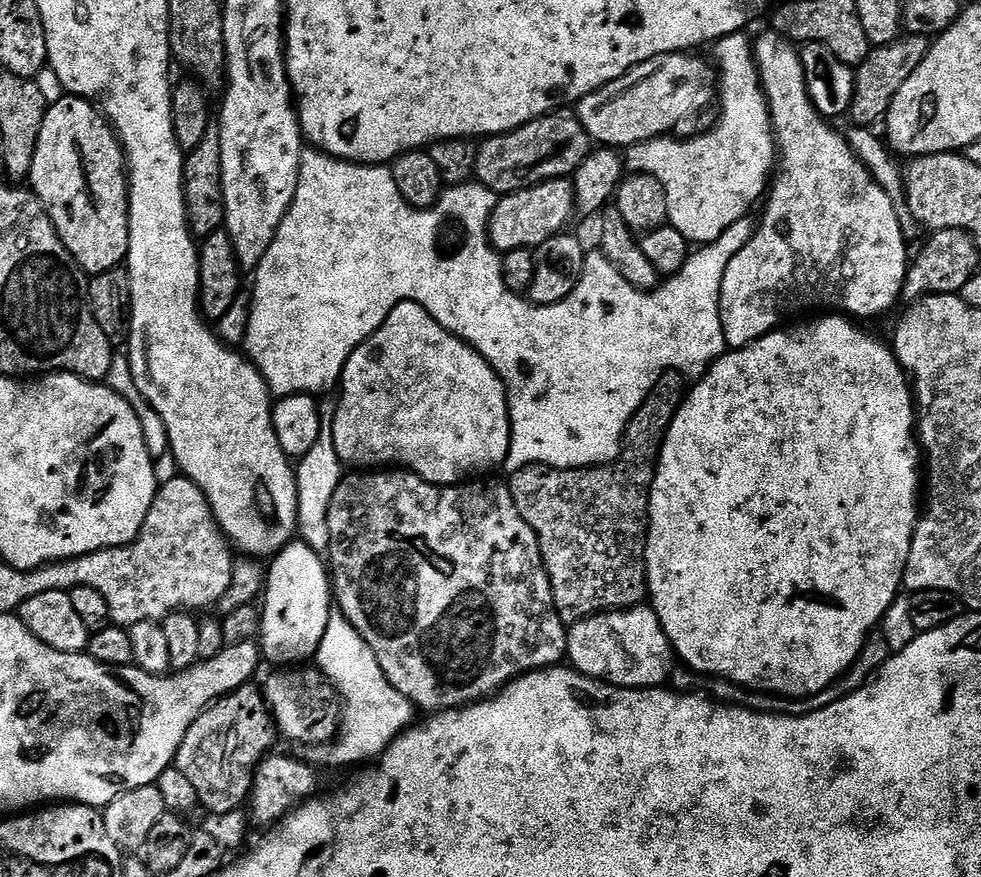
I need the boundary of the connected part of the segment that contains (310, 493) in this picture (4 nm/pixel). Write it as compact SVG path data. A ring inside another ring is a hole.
M326 402L320 404L320 433L318 442L310 446L305 456L299 457L295 465L296 493L298 494L298 536L301 541L310 545L319 554L327 553L330 546L330 526L328 511L334 498L334 490L338 490L342 477L345 475L345 465L338 458L338 450L334 450L332 437L332 419L336 417L336 404ZM300 464L300 465L299 465Z

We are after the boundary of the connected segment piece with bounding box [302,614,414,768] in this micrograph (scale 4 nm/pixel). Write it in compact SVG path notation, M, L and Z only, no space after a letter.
M332 614L329 625L322 635L320 648L314 657L319 670L339 692L342 701L342 715L339 731L329 743L308 746L302 756L313 766L329 764L336 768L339 764L360 764L373 761L380 753L413 723L414 706L382 674L374 650L354 630L345 616Z

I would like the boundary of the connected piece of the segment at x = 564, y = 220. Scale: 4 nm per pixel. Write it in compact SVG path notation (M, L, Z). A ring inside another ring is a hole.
M571 179L547 180L541 184L535 184L532 188L523 188L517 192L501 195L497 199L492 217L488 223L488 243L495 251L503 254L510 250L519 248L530 248L535 250L539 244L546 242L546 238L561 235L568 224L568 219L573 219L576 210L576 199L572 189Z

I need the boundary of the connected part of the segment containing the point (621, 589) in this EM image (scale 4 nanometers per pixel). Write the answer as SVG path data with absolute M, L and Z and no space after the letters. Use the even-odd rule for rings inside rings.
M663 372L658 382L654 382L650 394L646 394L642 406L638 406L632 415L632 421L624 431L620 457L610 464L595 468L547 468L544 464L529 464L527 468L511 473L514 506L518 506L518 514L522 514L538 538L540 558L552 587L552 606L566 626L595 616L597 612L627 610L645 603L648 594L644 565L644 548L648 544L648 497L652 479L656 477L660 448L685 395L685 377L678 372Z

